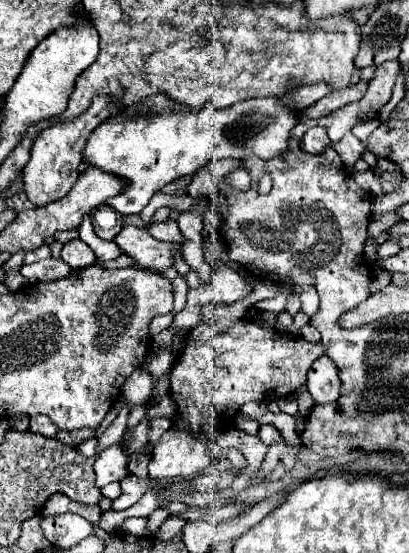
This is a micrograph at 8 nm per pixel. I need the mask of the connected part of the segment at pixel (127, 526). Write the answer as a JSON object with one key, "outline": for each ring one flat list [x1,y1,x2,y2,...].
{"outline":[[126,518,120,526,120,530,124,534,132,534,132,536,146,536,148,530,146,530,146,518]]}

